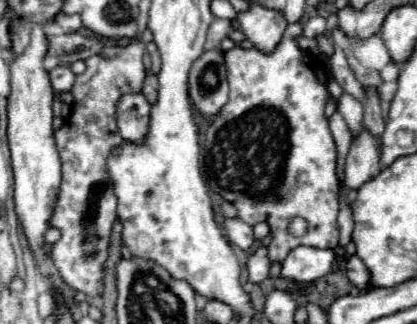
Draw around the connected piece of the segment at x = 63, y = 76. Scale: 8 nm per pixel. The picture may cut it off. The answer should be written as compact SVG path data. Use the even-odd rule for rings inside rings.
M55 67L55 69L51 69L49 75L51 75L51 85L57 93L71 91L73 81L75 81L75 73L69 67Z

